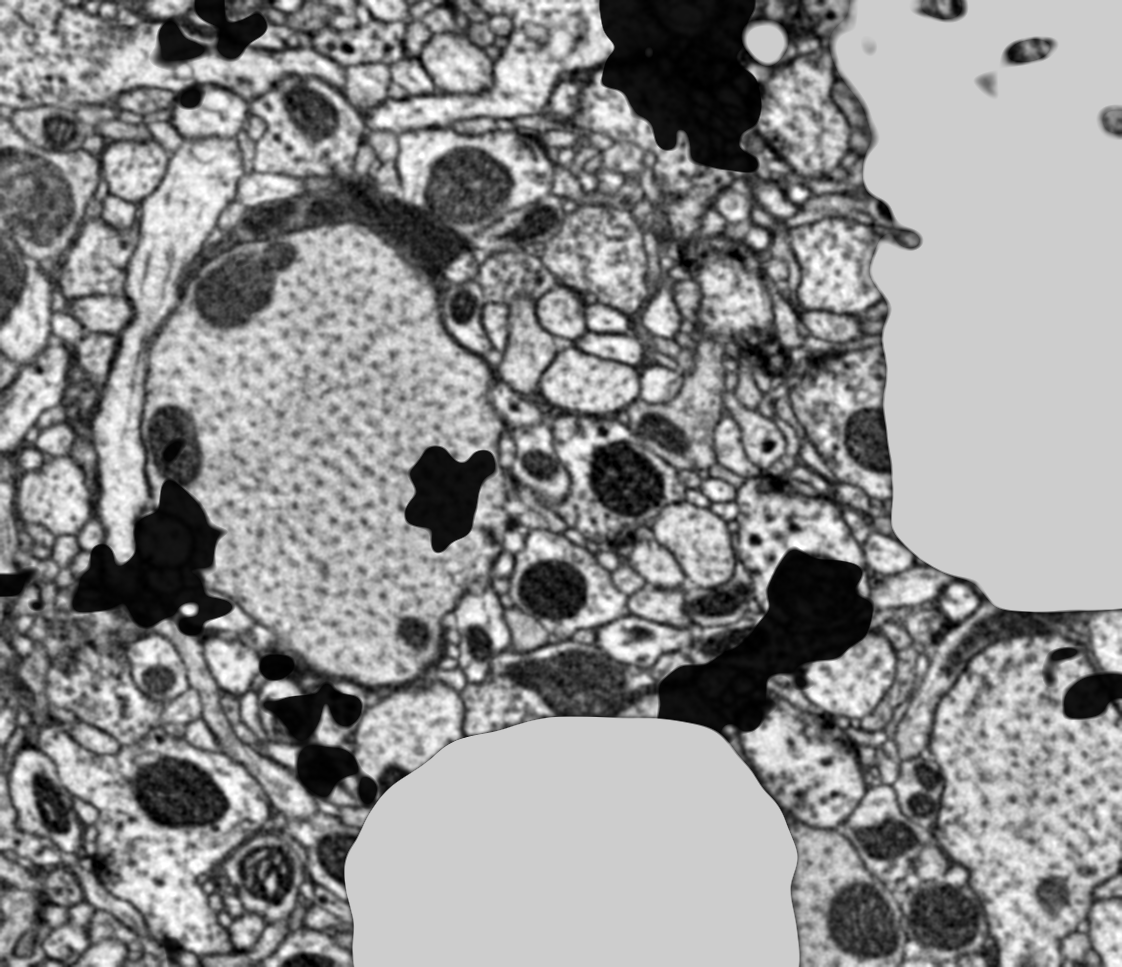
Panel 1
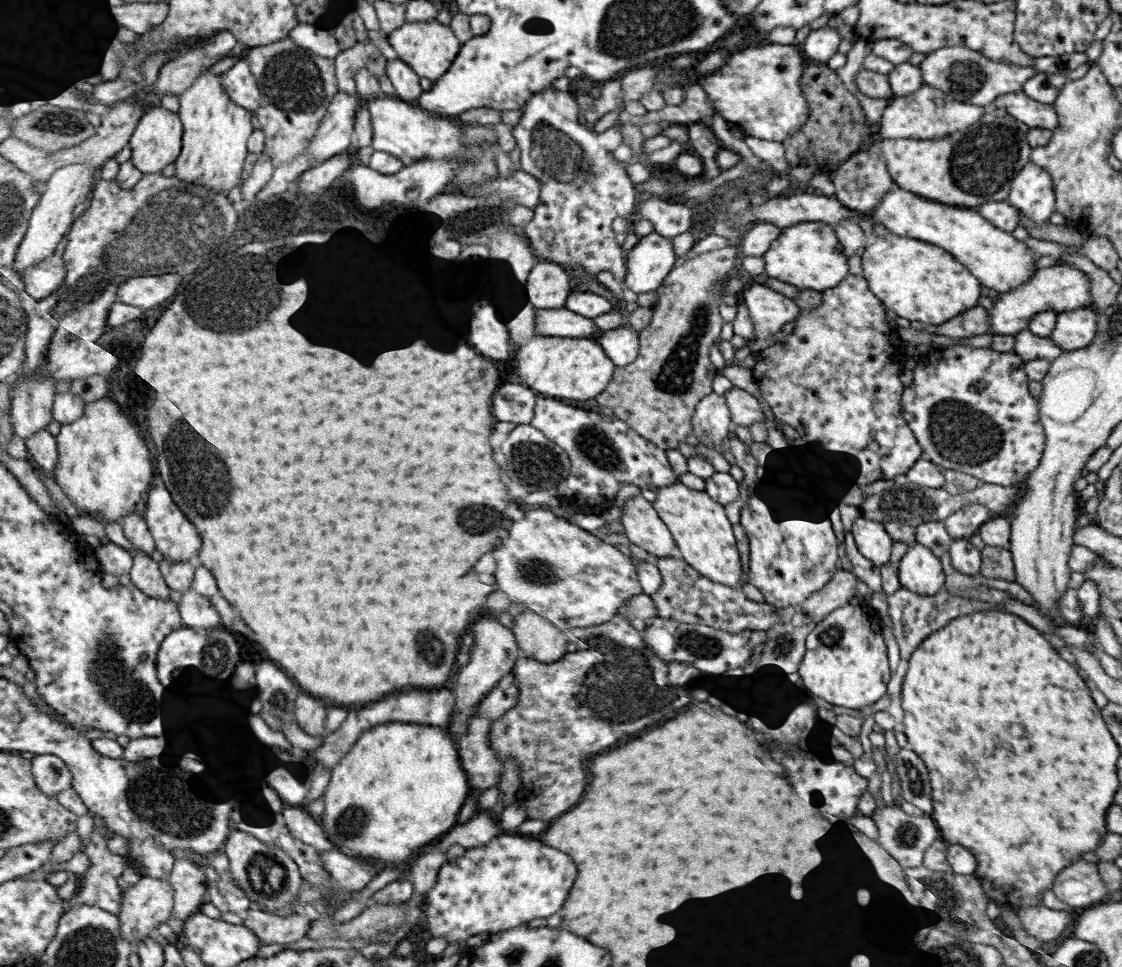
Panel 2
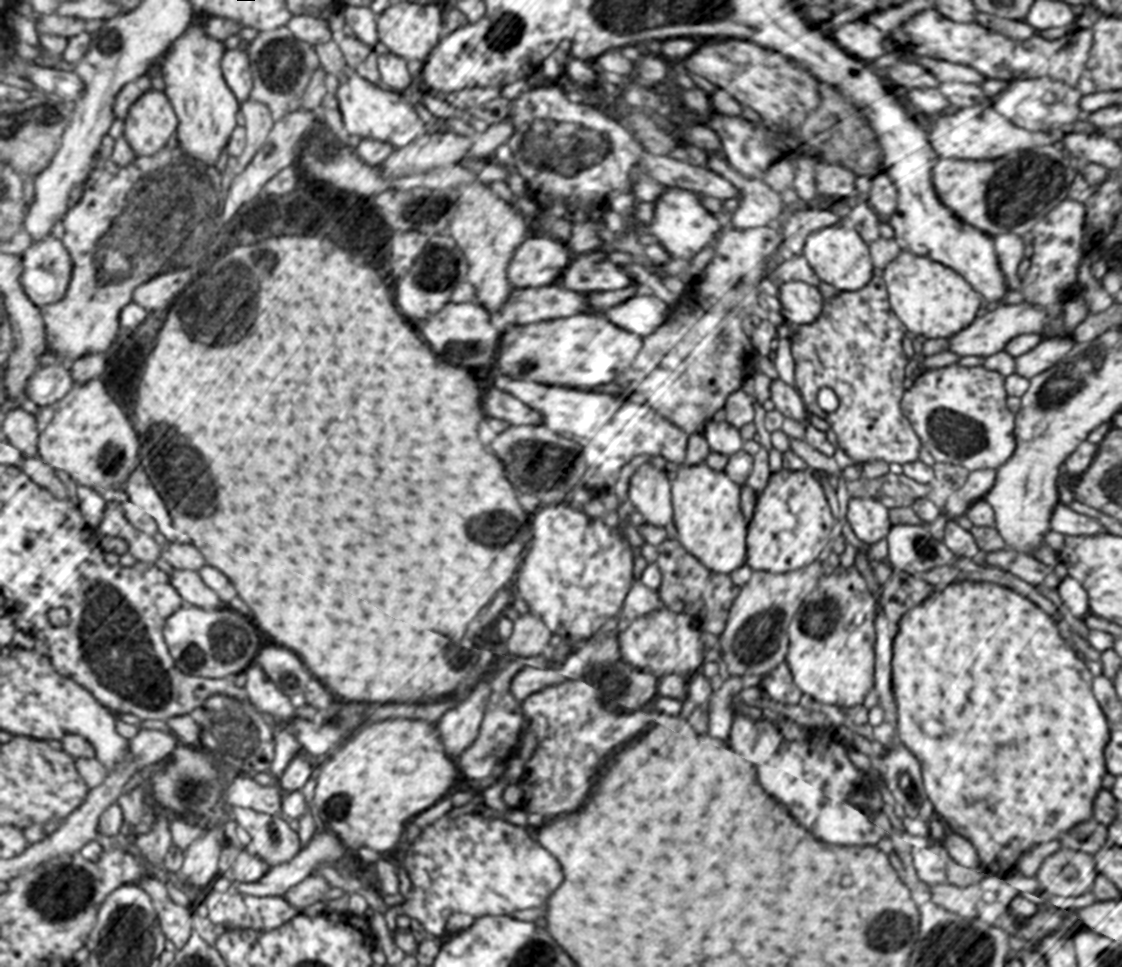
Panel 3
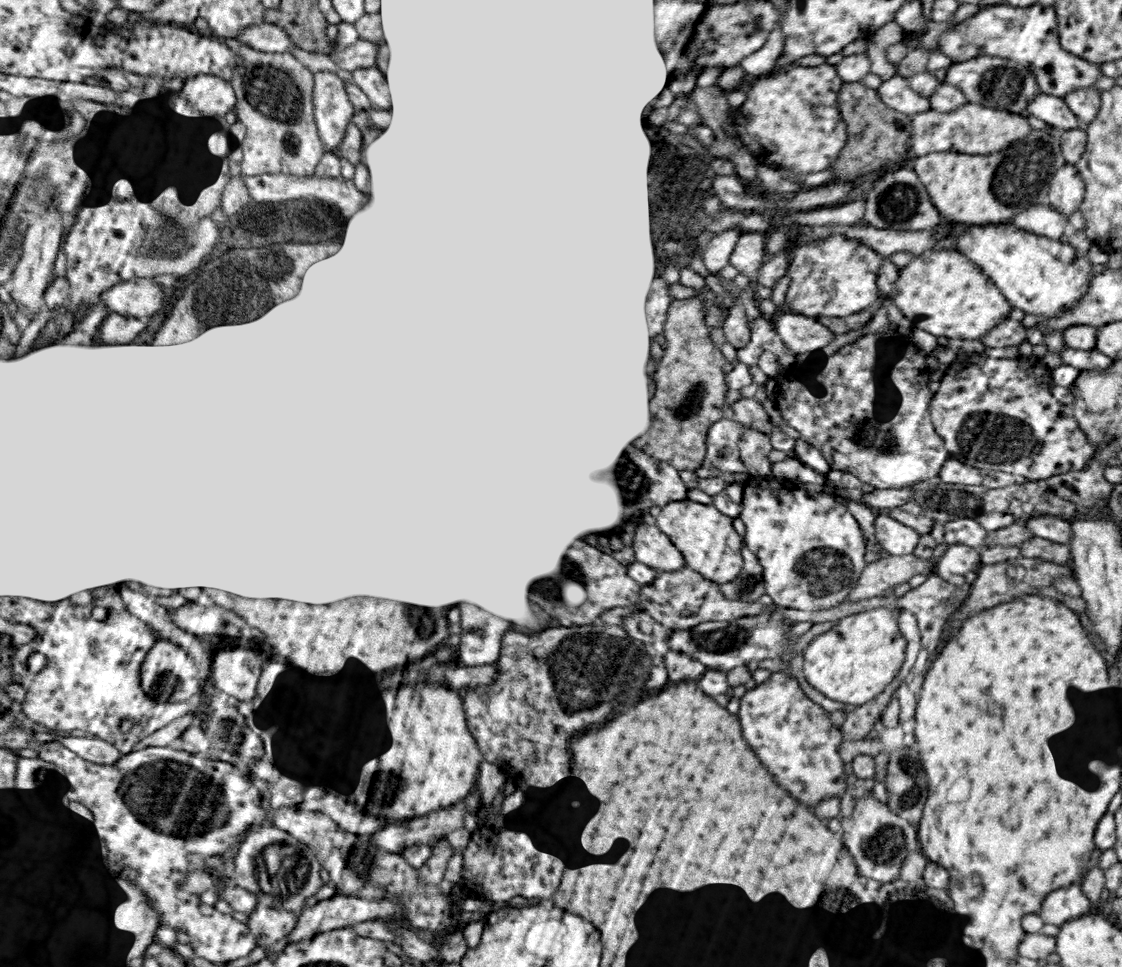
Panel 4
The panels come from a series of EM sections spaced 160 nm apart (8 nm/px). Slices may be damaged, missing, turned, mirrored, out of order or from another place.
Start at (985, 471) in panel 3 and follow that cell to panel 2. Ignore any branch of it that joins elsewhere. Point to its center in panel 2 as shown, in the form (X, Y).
(965, 523)

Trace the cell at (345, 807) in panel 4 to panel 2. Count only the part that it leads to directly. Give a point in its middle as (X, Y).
(306, 827)

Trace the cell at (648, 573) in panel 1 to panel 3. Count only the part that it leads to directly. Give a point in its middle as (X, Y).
(649, 491)

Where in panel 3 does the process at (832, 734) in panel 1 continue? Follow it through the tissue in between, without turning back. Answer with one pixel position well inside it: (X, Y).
(780, 686)

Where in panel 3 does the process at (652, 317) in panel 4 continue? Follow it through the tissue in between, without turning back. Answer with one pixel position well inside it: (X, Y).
(684, 224)

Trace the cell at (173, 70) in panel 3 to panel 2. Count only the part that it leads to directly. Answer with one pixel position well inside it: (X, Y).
(217, 132)

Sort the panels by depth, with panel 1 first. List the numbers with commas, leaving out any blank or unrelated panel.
1, 4, 2, 3

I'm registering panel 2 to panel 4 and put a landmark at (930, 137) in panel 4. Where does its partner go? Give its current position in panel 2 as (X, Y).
(894, 126)

